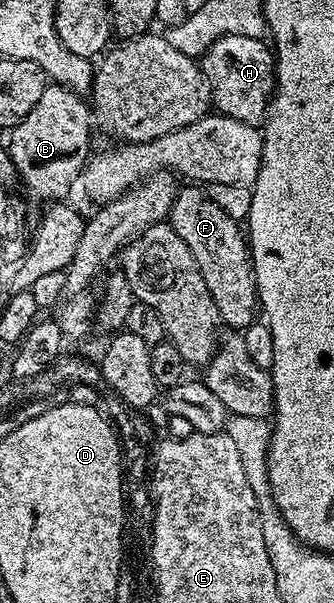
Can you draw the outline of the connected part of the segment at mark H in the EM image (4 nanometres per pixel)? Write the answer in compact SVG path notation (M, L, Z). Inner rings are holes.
M225 35L200 57L202 75L210 86L213 106L221 114L258 127L268 114L268 104L276 90L274 52L265 38Z

